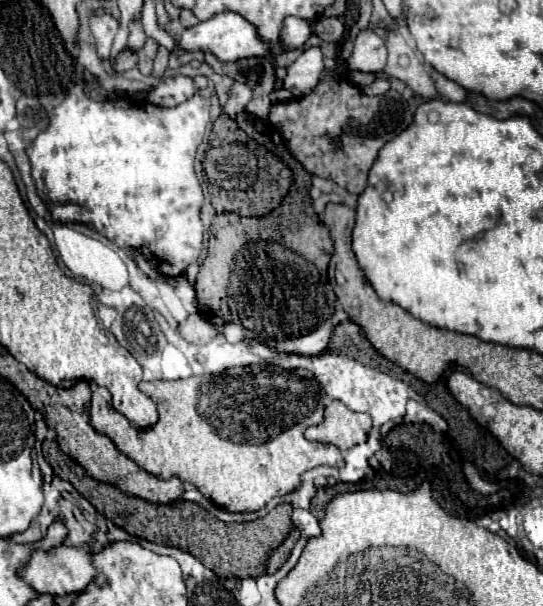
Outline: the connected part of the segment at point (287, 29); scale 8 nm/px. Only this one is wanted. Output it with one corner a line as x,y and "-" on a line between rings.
287,16
279,34
279,46
283,50
303,48
303,44
311,38
313,24
309,20
301,20
297,16

